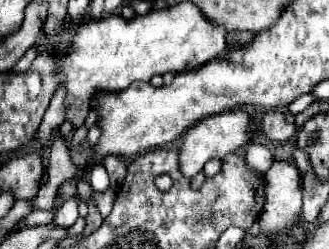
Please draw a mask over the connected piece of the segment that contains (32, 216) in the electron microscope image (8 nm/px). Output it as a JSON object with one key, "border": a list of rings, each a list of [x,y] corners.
{"border":[[[34,210],[34,212],[30,212],[26,218],[24,218],[24,224],[26,226],[46,226],[46,224],[50,224],[52,222],[52,212],[38,212],[38,210]]]}

